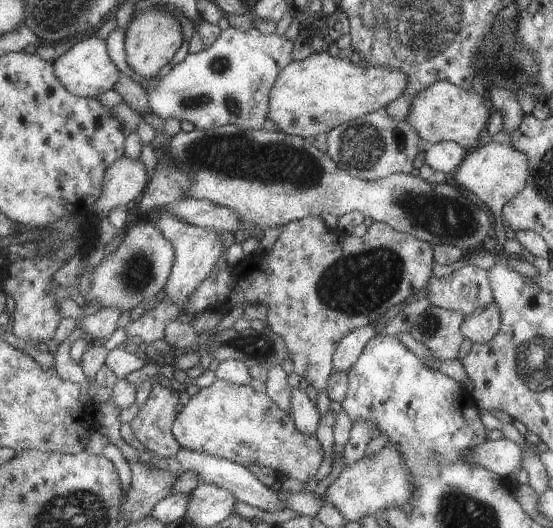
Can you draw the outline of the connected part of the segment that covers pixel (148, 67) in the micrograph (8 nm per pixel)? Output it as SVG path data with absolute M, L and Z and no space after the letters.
M146 9L135 13L124 30L124 52L127 66L143 79L151 79L156 76L159 68L163 68L171 60L177 48L181 46L179 28L181 28L179 20L169 12L159 14L159 10Z

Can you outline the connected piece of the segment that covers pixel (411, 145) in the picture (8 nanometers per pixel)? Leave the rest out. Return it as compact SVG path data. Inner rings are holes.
M382 107L331 128L327 132L326 150L327 156L350 177L372 181L393 173L410 175L413 170L411 162L426 143L405 120L394 120Z

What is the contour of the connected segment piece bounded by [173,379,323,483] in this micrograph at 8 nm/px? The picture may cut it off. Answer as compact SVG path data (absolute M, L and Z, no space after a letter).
M214 379L209 386L190 395L187 404L182 406L174 418L173 435L180 447L227 459L244 467L255 462L273 470L279 480L289 477L306 483L315 476L323 456L323 450L315 436L303 436L295 428L293 417L283 412L267 393L259 393L249 385L238 385L221 379Z

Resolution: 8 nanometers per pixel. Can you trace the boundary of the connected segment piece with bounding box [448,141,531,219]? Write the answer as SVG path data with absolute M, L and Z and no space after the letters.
M490 141L481 147L467 150L448 179L470 197L476 196L482 200L492 212L492 218L497 219L504 205L526 186L530 176L531 168L523 152L517 152L509 144Z

